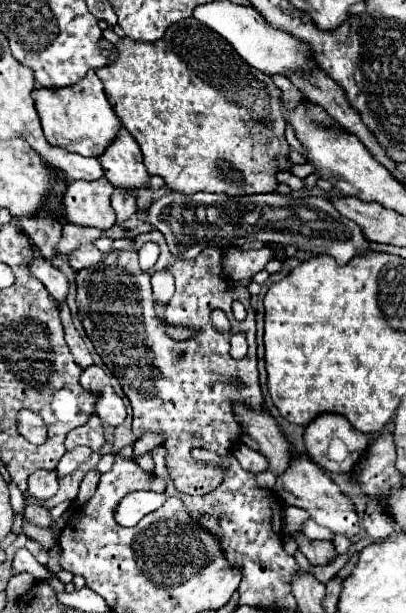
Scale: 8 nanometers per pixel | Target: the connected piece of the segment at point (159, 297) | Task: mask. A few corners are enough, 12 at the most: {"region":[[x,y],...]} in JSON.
{"region":[[167,271],[155,273],[153,295],[165,305],[175,291]]}

